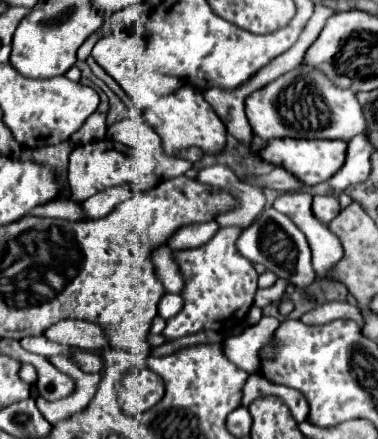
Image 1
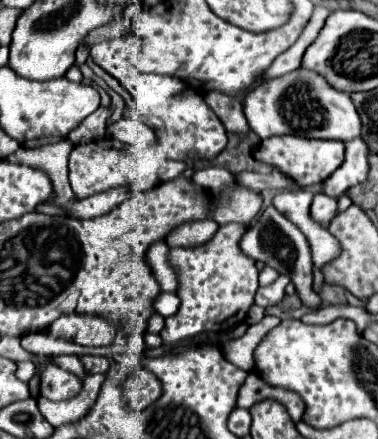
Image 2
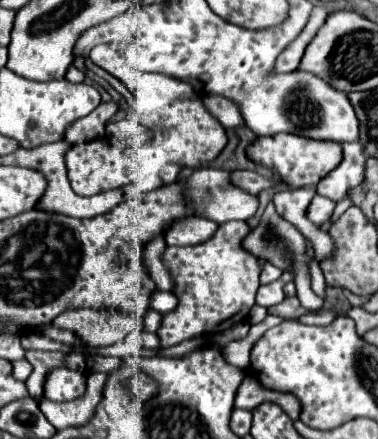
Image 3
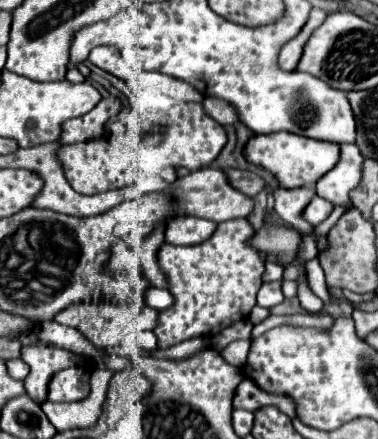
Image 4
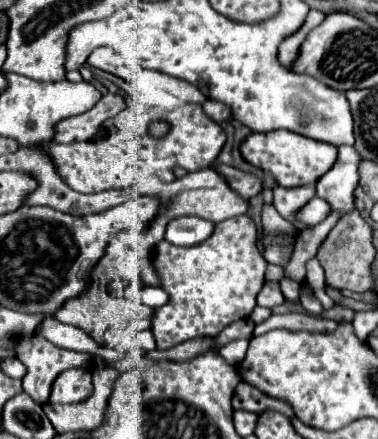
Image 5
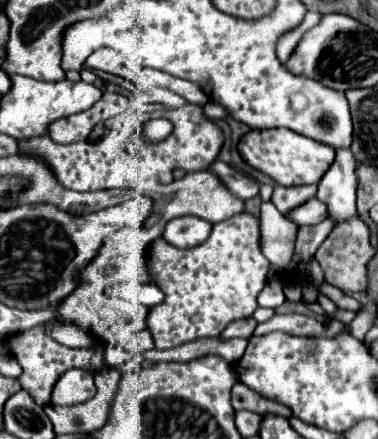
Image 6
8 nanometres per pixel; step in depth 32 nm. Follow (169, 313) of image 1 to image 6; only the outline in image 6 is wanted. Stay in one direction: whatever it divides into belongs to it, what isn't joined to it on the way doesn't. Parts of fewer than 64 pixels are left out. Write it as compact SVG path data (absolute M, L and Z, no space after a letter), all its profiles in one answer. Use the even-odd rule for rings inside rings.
M146 284L140 288L140 302L148 308L156 306L156 304L162 304L164 302L164 294L160 294L160 288L154 286L154 284Z

